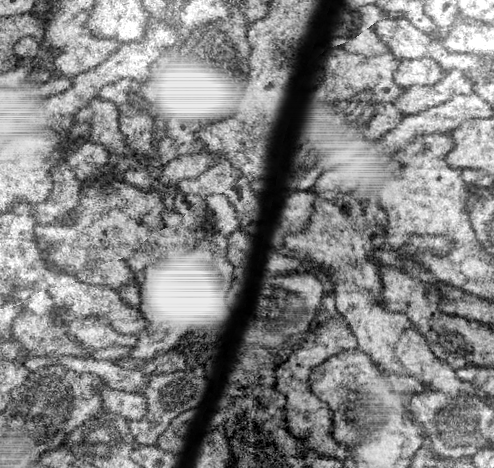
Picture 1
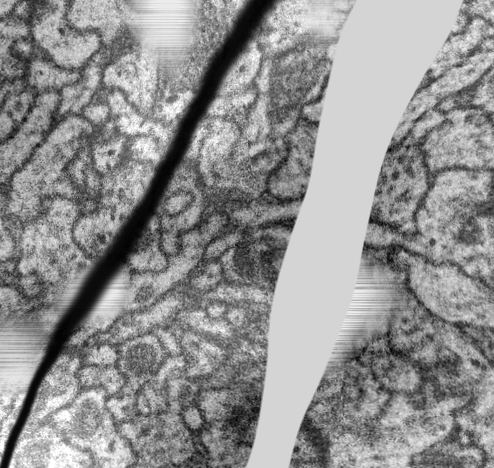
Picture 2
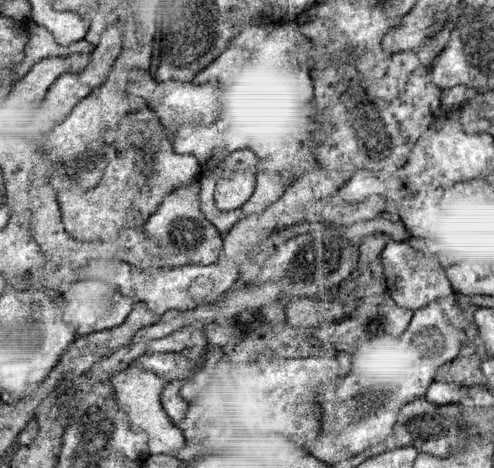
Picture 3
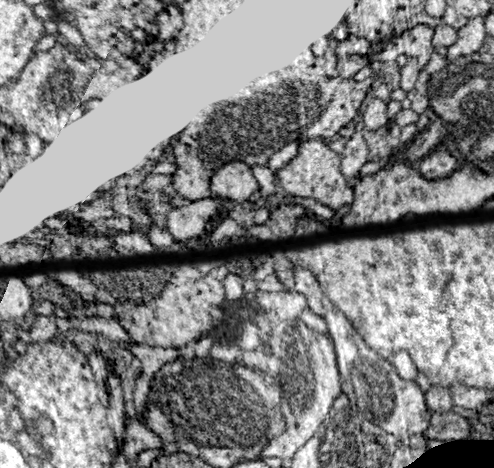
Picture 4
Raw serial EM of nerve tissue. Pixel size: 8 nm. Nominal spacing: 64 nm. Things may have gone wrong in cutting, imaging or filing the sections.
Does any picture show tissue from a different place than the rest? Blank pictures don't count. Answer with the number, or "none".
4

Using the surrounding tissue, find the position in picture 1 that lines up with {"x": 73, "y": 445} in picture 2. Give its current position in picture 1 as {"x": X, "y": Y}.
{"x": 90, "y": 463}

